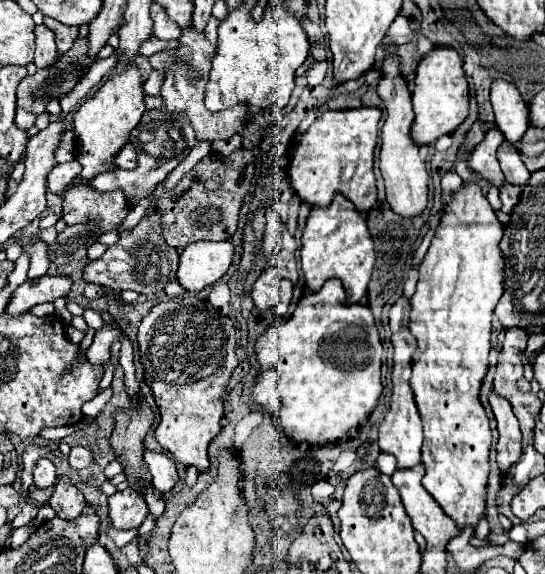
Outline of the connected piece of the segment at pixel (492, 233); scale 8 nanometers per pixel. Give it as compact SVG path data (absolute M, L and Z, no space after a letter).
M462 183L462 187L458 191L452 193L452 199L446 201L444 209L442 209L442 215L440 215L440 225L436 227L434 231L434 239L428 247L428 253L418 269L420 277L418 277L418 285L416 285L416 293L414 297L410 299L410 305L412 305L412 313L410 313L410 331L412 335L416 337L418 341L418 349L412 357L412 377L410 377L410 385L412 385L412 391L414 391L414 401L416 401L416 407L418 407L418 413L420 413L420 419L422 419L422 425L424 425L424 445L422 445L422 463L424 463L424 469L426 469L426 475L422 479L426 491L436 499L436 503L442 507L442 511L452 517L456 521L456 525L460 529L468 527L468 525L476 525L480 515L484 513L486 509L486 481L488 481L488 473L490 473L490 465L488 465L488 457L490 457L490 445L492 445L492 433L490 433L490 425L488 425L488 415L480 403L480 387L482 387L482 379L486 377L486 371L490 367L490 361L488 361L488 353L490 353L490 329L492 329L492 313L494 313L494 307L498 303L498 299L502 297L502 293L506 291L506 285L504 285L504 267L506 267L506 259L504 259L504 253L500 249L500 241L502 241L502 235L504 235L504 227L502 223L498 221L496 213L492 211L486 195L482 193L482 187L478 183Z

